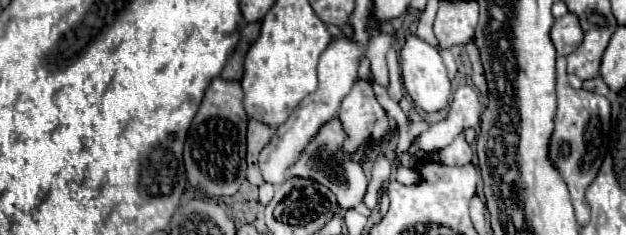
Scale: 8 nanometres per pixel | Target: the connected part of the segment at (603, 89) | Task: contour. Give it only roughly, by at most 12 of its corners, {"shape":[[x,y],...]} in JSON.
{"shape":[[602,77],[584,81],[586,91],[608,95],[610,89]]}

